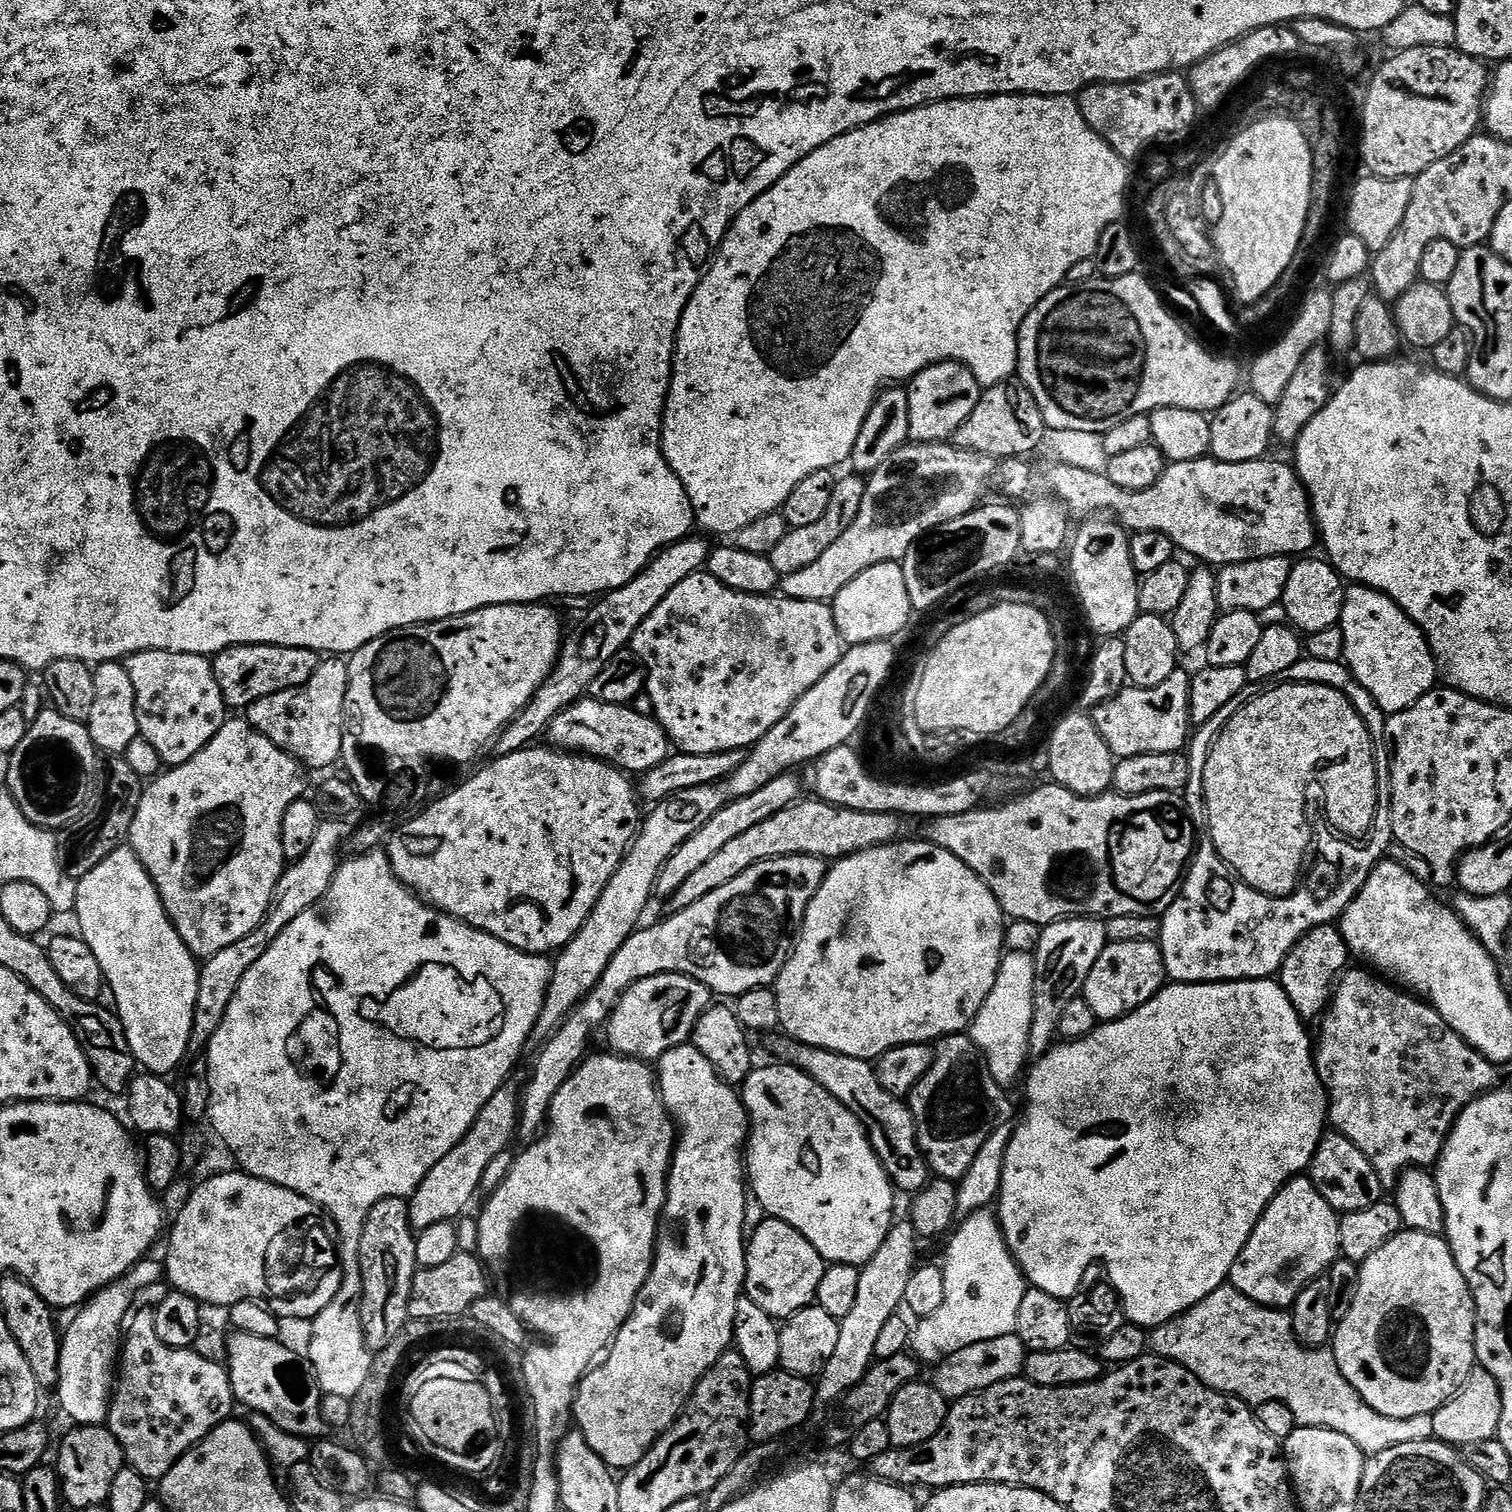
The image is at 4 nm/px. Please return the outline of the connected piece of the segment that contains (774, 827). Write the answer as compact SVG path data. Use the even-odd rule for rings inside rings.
M819 798L801 799L799 802L783 808L774 818L766 818L766 822L758 822L750 830L746 830L738 838L733 838L727 846L722 846L718 854L712 855L710 862L694 870L673 896L667 897L667 911L681 912L694 902L702 902L706 894L718 890L718 886L726 886L726 882L734 882L738 874L746 874L750 866L763 860L773 860L783 856L819 856L825 862L835 862L843 857L852 856L855 852L865 852L868 848L877 848L883 844L893 843L905 835L905 821L901 817L890 814L866 814L858 810L835 808Z

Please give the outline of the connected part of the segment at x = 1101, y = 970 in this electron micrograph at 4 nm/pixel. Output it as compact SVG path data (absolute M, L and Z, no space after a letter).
M1157 941L1109 942L1102 954L1098 954L1098 962L1094 962L1094 970L1090 970L1086 978L1082 995L1090 1002L1090 1010L1094 1010L1097 1021L1107 1022L1129 1016L1134 1009L1153 1000L1165 984L1164 955Z

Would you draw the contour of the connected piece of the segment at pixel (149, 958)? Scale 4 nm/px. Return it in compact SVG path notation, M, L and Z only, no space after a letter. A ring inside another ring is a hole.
M122 846L118 850L114 850L114 854L110 854L102 862L98 862L98 866L94 866L94 870L90 870L85 877L80 878L74 888L74 900L75 896L76 920L80 923L79 935L86 942L86 946L90 946L90 950L94 950L94 958L98 958L98 966L102 966L102 974L107 987L110 989L110 996L112 992L113 998L116 999L114 1011L119 1016L124 1027L126 1042L130 1042L132 1057L136 1059L137 1065L143 1071L150 1072L153 1076L171 1077L171 1072L180 1063L182 1063L181 1065L185 1063L184 1056L187 1057L189 1055L188 1043L190 1042L190 1034L194 1026L194 1002L198 1002L198 982L200 981L201 969L197 957L192 955L192 951L186 946L186 942L182 942L178 930L170 922L170 918L162 906L162 898L146 870L146 866L142 866L142 862L136 857L135 850L130 846Z

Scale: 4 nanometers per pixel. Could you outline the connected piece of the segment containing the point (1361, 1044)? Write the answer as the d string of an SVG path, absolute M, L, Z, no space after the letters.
M1354 968L1345 971L1339 977L1330 997L1330 1003L1319 1021L1319 1024L1321 1023L1320 1040L1318 1036L1314 1044L1316 1072L1324 1084L1324 1089L1328 1092L1328 1118L1331 1127L1335 1131L1341 1132L1346 1138L1350 1138L1350 1142L1354 1142L1354 1146L1358 1146L1358 1150L1362 1150L1362 1154L1366 1154L1366 1158L1370 1162L1370 1166L1374 1166L1374 1174L1378 1174L1381 1184L1392 1186L1395 1185L1396 1181L1400 1179L1400 1175L1407 1168L1428 1170L1435 1165L1436 1161L1440 1159L1440 1151L1444 1149L1444 1143L1448 1141L1448 1134L1451 1132L1453 1124L1456 1123L1456 1119L1460 1116L1461 1110L1470 1101L1475 1100L1484 1092L1489 1092L1491 1088L1496 1086L1498 1068L1497 1065L1491 1064L1478 1050L1470 1047L1461 1036L1454 1034L1454 1030L1450 1030L1450 1026L1446 1026L1446 1022L1434 1011L1431 1004L1401 990L1399 987L1393 986L1391 983L1385 982L1379 975L1373 974L1371 971L1368 971L1368 973L1363 972L1360 968Z

